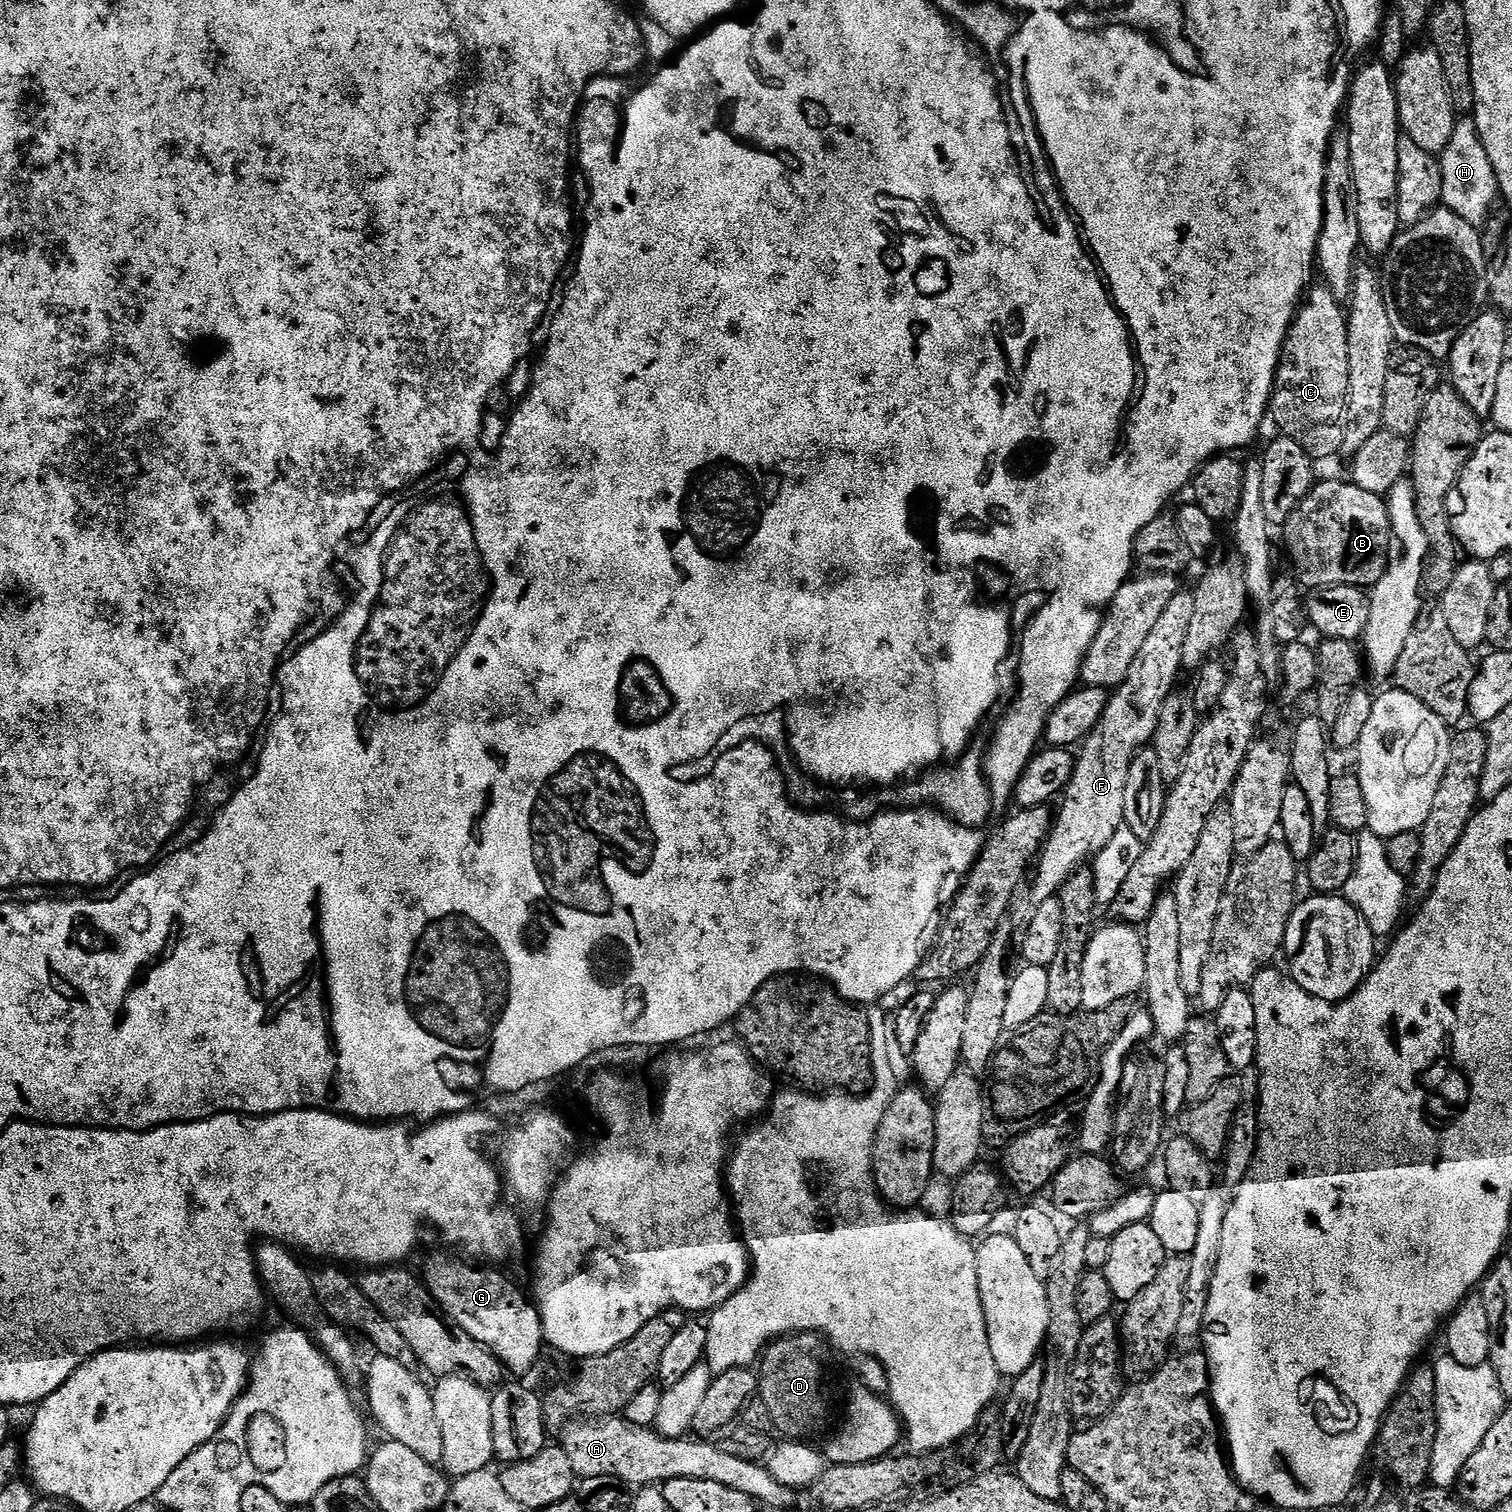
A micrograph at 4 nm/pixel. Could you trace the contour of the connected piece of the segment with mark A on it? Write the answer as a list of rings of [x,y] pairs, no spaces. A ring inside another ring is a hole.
[[[580,1418],[569,1424],[572,1425],[564,1432],[562,1447],[566,1458],[570,1458],[570,1466],[574,1466],[577,1477],[613,1476],[629,1486],[656,1486],[674,1478],[706,1478],[706,1482],[719,1482],[721,1486],[742,1490],[742,1494],[750,1494],[750,1498],[754,1498],[761,1505],[769,1504],[772,1508],[788,1508],[796,1500],[797,1493],[775,1480],[763,1463],[734,1458],[734,1454],[726,1454],[726,1450],[722,1450],[719,1443],[709,1442],[704,1438],[671,1440],[659,1436],[651,1427],[643,1428],[623,1418]]]

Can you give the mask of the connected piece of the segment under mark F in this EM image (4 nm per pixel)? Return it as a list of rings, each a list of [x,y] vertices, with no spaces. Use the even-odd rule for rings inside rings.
[[[1184,590],[1177,591],[1174,599],[1166,606],[1166,610],[1162,610],[1162,618],[1158,618],[1158,622],[1154,622],[1154,630],[1150,630],[1149,636],[1146,637],[1146,642],[1142,642],[1142,650],[1138,650],[1138,658],[1134,658],[1133,664],[1130,666],[1130,670],[1126,674],[1126,678],[1115,686],[1114,691],[1111,693],[1108,709],[1102,714],[1102,718],[1098,722],[1098,726],[1094,726],[1094,730],[1090,733],[1086,739],[1079,745],[1078,757],[1076,759],[1076,769],[1074,774],[1070,778],[1068,787],[1064,789],[1062,793],[1062,801],[1064,805],[1061,806],[1060,812],[1055,813],[1052,821],[1052,830],[1048,833],[1047,840],[1044,841],[1044,847],[1041,848],[1038,859],[1034,864],[1034,875],[1032,880],[1032,901],[1033,905],[1046,902],[1046,898],[1056,896],[1059,893],[1061,886],[1072,876],[1073,872],[1077,868],[1081,867],[1093,854],[1100,852],[1106,846],[1106,842],[1110,842],[1110,838],[1114,838],[1114,834],[1118,829],[1125,827],[1124,811],[1126,810],[1126,778],[1130,778],[1130,766],[1134,762],[1134,758],[1143,749],[1149,747],[1153,743],[1153,736],[1155,731],[1158,730],[1159,716],[1162,714],[1163,704],[1166,702],[1169,695],[1171,695],[1173,689],[1177,687],[1180,672],[1184,668],[1182,662],[1182,654],[1184,653],[1184,647],[1186,646],[1186,634],[1190,634],[1190,617],[1194,615],[1194,595],[1191,591],[1184,592]]]

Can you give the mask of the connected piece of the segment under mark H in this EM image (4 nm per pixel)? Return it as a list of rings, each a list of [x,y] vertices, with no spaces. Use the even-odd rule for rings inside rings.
[[[1457,119],[1452,137],[1443,152],[1439,153],[1438,159],[1442,170],[1440,198],[1443,207],[1458,214],[1458,218],[1463,218],[1466,222],[1481,227],[1497,203],[1495,200],[1498,200],[1498,189],[1494,166],[1486,154],[1486,146],[1482,146],[1475,119]]]

